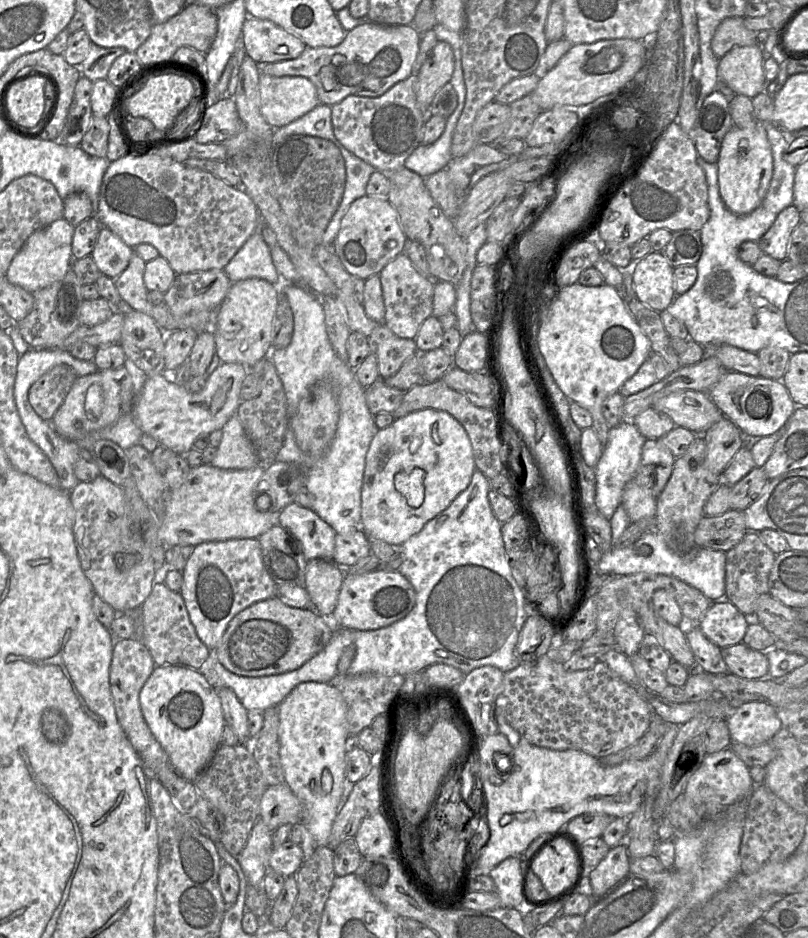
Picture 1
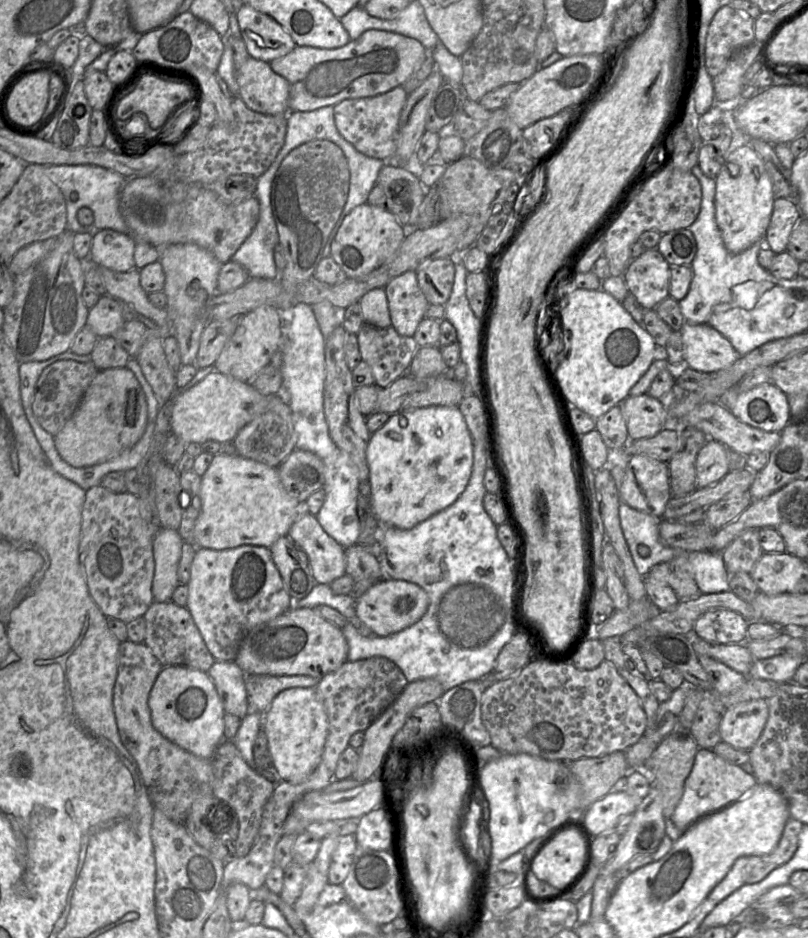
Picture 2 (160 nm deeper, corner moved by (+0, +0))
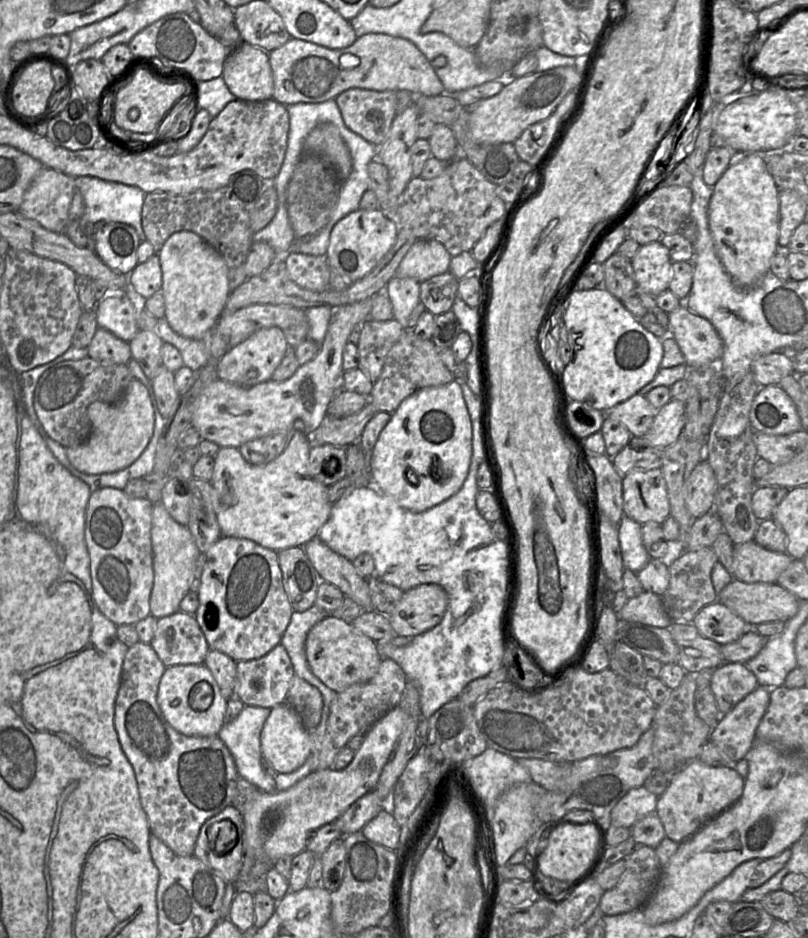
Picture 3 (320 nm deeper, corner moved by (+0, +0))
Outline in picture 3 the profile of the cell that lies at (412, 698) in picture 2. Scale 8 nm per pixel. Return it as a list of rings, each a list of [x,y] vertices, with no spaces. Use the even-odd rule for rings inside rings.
[[[396,706],[369,728],[363,744],[345,769],[316,770],[285,791],[257,791],[250,801],[250,808],[242,815],[243,855],[249,847],[255,854],[255,860],[268,859],[274,863],[282,856],[293,857],[306,850],[316,830],[336,821],[353,803],[375,789],[405,724],[406,714]]]

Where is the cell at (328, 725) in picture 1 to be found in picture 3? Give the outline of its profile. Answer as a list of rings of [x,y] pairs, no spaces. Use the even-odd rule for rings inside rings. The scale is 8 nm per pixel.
[[[287,702],[271,709],[261,731],[260,744],[263,760],[269,763],[277,774],[294,772],[305,763],[312,751],[310,732],[303,727],[298,714]]]

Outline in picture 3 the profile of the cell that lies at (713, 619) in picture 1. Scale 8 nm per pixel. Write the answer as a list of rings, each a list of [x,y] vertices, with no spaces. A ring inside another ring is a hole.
[[[718,600],[701,608],[691,624],[720,645],[737,640],[747,629],[747,623]]]

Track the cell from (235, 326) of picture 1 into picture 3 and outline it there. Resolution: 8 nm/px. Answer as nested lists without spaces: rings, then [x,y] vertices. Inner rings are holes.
[[[278,327],[262,328],[254,332],[247,339],[226,352],[217,363],[218,378],[243,387],[251,387],[271,380],[273,372],[279,366],[284,356],[291,348],[283,331]],[[256,370],[257,376],[247,379],[247,373]]]

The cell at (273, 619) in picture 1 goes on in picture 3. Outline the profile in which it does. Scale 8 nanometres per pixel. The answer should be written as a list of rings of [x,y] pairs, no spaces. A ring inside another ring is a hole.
[[[327,615],[310,629],[305,641],[305,653],[313,674],[336,693],[371,680],[382,659],[376,641],[336,615]]]

